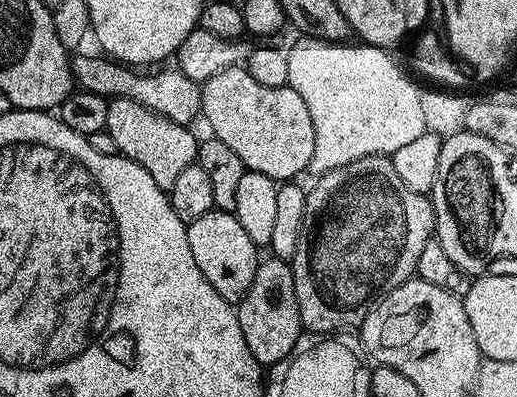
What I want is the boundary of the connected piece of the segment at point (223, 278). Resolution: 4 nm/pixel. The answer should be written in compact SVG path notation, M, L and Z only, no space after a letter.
M216 209L188 223L187 236L189 249L193 249L193 261L197 261L201 273L205 273L205 281L209 281L227 303L238 305L245 293L249 293L249 285L253 285L253 277L261 262L260 248L249 241L249 233L241 229L241 221L237 221L232 212Z

